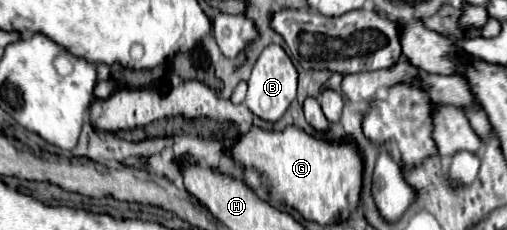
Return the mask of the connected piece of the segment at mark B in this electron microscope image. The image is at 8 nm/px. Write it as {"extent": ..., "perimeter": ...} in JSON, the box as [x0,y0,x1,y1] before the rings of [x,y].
{"extent":[244,44,298,122],"perimeter":[[[270,44],[262,52],[262,56],[258,58],[258,62],[252,70],[252,76],[248,80],[248,96],[246,96],[244,104],[262,120],[276,122],[284,116],[290,102],[296,98],[296,88],[298,88],[298,70],[294,68],[290,56],[284,52],[282,46]]]}

